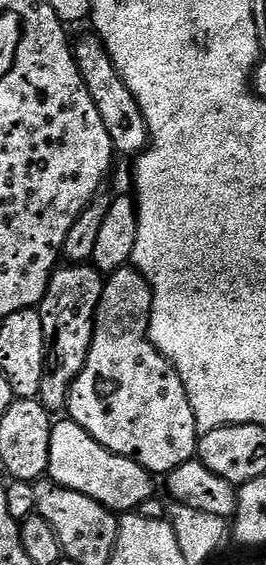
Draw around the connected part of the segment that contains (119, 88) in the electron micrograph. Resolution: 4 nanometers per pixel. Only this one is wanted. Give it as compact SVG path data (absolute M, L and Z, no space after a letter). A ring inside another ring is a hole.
M95 33L80 35L77 39L75 36L72 55L82 73L82 81L86 89L90 89L90 97L94 97L98 117L102 117L102 125L106 125L106 133L110 133L115 154L129 155L129 157L141 155L148 147L146 117L142 117L142 109L138 109L138 101L134 101L134 93L126 89L118 69L114 69L112 58L108 56L100 36Z

